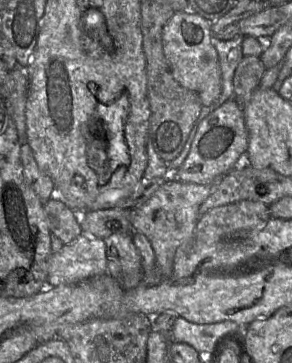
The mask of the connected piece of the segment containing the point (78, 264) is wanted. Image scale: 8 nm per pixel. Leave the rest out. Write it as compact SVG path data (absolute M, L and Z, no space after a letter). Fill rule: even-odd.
M81 233L77 238L53 252L48 259L47 283L50 286L72 284L107 272L108 255L104 239Z

